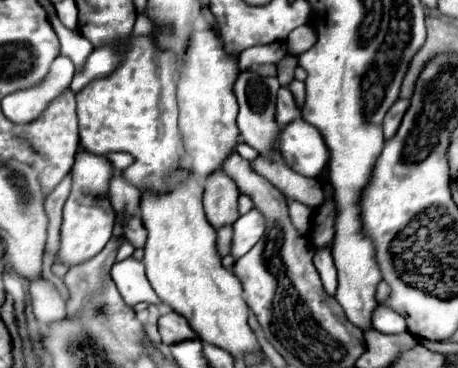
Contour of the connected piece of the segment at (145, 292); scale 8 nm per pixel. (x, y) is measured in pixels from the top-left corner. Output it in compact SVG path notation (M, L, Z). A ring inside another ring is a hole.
M130 256L126 260L116 262L116 266L112 268L112 280L128 306L134 306L138 302L160 304L160 300L156 298L156 292L152 290L144 274L144 264L136 258Z

